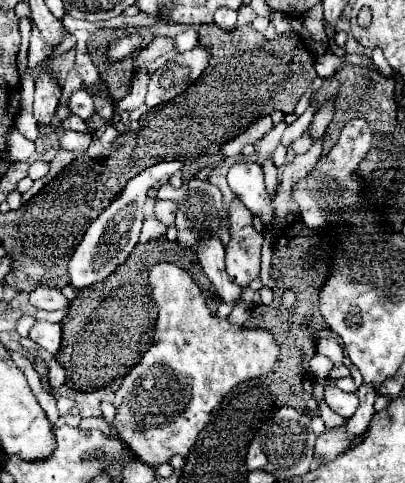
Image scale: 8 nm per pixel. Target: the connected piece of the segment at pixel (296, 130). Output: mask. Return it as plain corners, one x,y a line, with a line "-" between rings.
314,107
306,109
302,117
298,117
294,123
290,123
290,125
286,127
284,135
282,135
282,145
290,147
292,141
296,141
296,139
298,139
298,137
308,129
308,125
312,123
312,117
314,117

